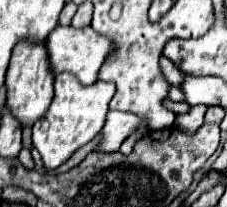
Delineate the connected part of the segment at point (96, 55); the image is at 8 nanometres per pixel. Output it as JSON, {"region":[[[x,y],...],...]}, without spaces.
{"region":[[[57,27],[45,41],[47,53],[49,53],[49,65],[53,75],[57,73],[73,73],[81,85],[91,85],[97,81],[99,67],[103,65],[107,53],[113,49],[111,41],[99,33],[95,33],[91,27],[85,29],[75,29],[75,27]]]}

